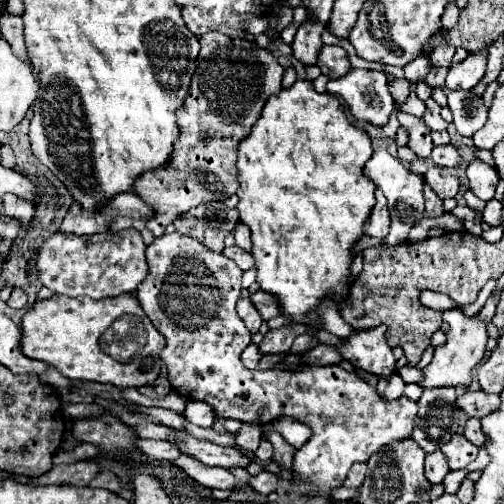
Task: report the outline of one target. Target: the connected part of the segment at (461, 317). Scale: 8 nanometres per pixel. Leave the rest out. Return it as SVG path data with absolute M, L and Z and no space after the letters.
M450 309L444 313L444 321L450 325L448 341L446 345L438 347L434 351L434 357L430 361L428 367L424 367L424 381L420 383L420 387L424 389L434 389L434 387L468 387L472 381L472 369L474 365L478 365L484 357L486 351L486 341L488 341L488 333L486 333L486 323L476 321L466 317L460 309Z

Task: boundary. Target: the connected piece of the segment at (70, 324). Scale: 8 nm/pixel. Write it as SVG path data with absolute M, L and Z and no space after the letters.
M130 293L110 297L110 299L100 299L100 301L94 301L90 297L64 297L64 295L52 295L50 299L36 299L36 303L22 317L20 349L26 357L38 359L56 367L68 379L98 381L120 389L154 383L160 373L160 349L164 345L164 337L152 325L148 325L146 347L142 349L140 355L134 357L132 363L118 363L110 355L100 351L100 345L98 345L100 335L122 313L146 317L138 299L132 297Z

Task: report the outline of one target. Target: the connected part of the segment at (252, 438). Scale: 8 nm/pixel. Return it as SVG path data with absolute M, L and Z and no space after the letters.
M244 423L242 429L236 433L236 447L242 449L242 451L248 451L248 453L254 453L260 445L260 425L256 423Z

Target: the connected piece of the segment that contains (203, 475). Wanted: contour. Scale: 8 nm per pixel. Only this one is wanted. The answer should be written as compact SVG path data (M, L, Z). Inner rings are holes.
M180 455L172 463L176 467L180 467L180 469L184 469L202 487L208 487L208 489L228 489L228 487L236 485L236 479L234 479L234 475L228 469L216 469L216 467L200 465L200 461L196 461L194 457Z

